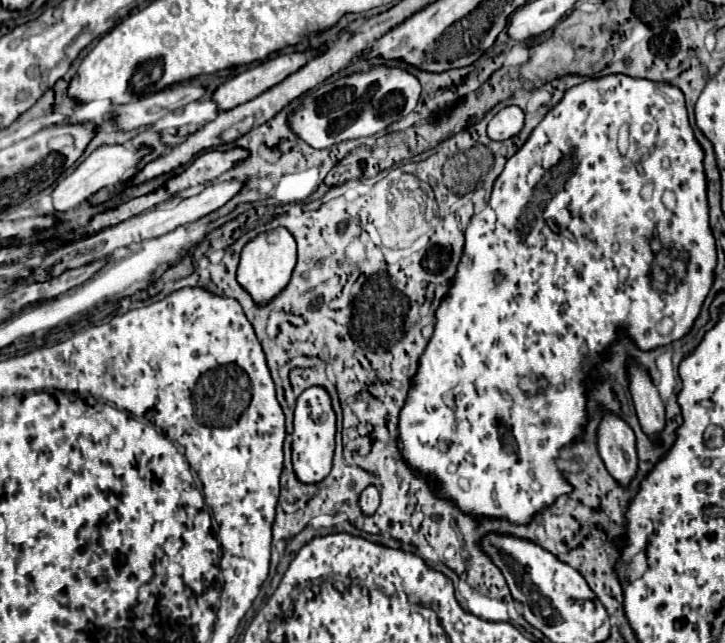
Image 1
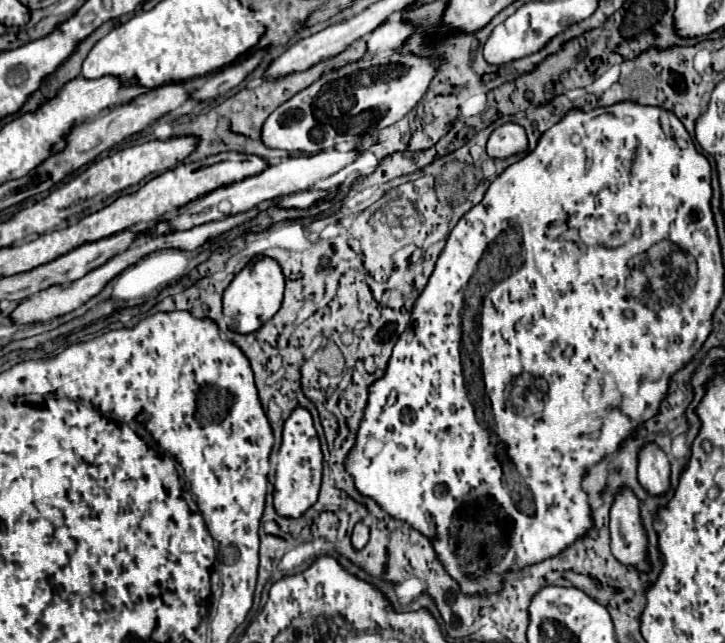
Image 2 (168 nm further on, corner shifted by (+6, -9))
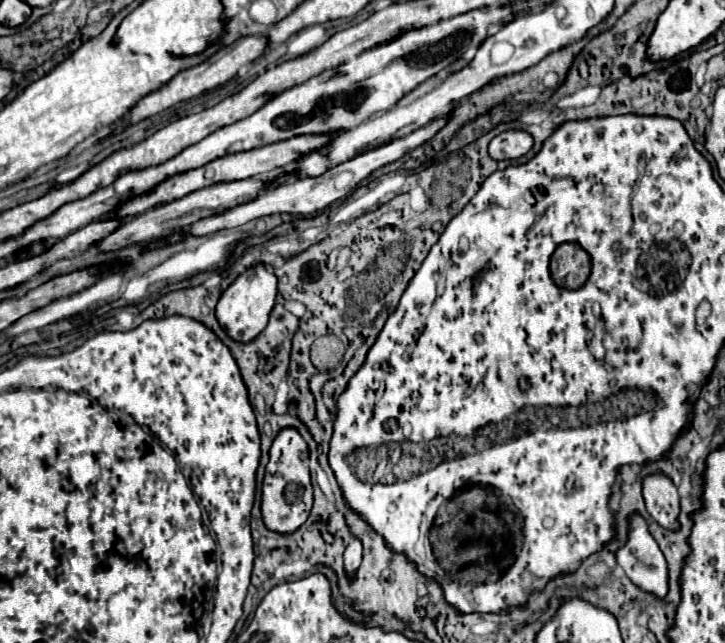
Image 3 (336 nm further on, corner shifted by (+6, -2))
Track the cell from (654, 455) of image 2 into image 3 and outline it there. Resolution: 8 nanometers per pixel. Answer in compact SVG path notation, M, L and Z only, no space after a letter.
M665 473L643 477L643 497L649 515L667 529L677 529L679 493Z

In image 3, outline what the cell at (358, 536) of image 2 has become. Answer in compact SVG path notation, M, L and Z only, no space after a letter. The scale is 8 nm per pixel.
M353 537L353 541L345 549L345 569L347 569L349 575L353 575L357 571L361 557L363 557L363 545L357 537Z

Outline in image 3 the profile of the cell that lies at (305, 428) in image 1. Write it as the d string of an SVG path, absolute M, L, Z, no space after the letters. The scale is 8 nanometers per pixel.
M285 427L277 433L267 463L267 475L263 481L263 521L271 531L293 533L299 529L313 507L313 485L309 469L309 445L295 427Z

